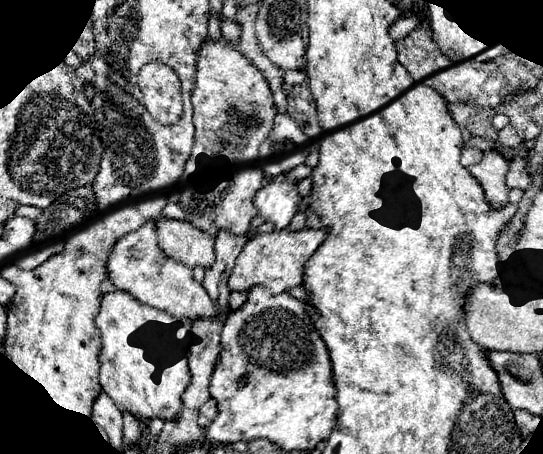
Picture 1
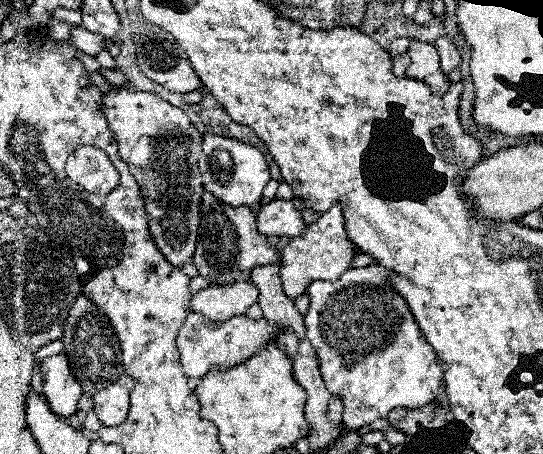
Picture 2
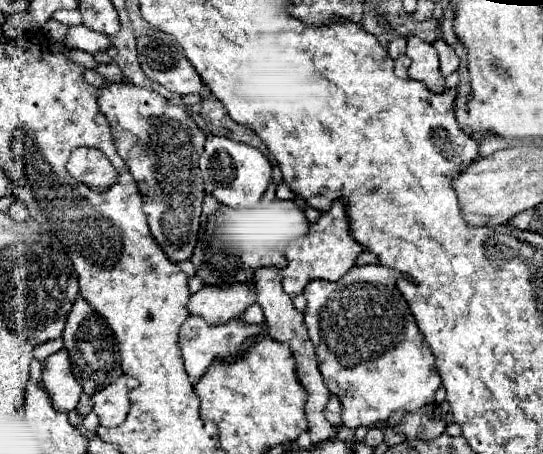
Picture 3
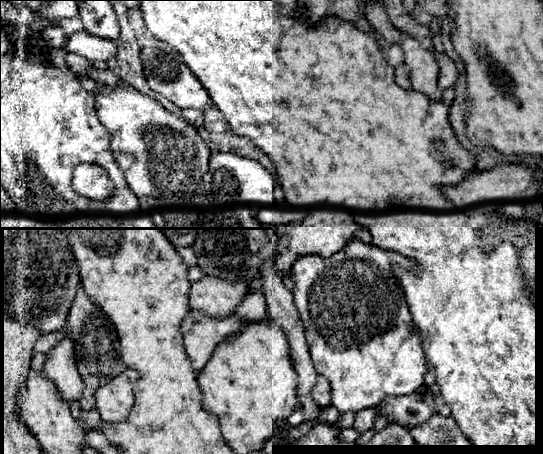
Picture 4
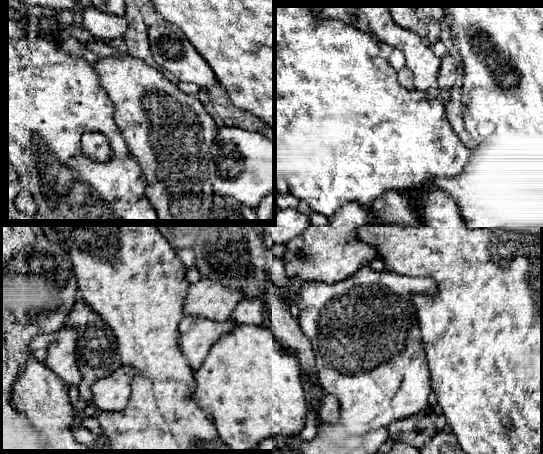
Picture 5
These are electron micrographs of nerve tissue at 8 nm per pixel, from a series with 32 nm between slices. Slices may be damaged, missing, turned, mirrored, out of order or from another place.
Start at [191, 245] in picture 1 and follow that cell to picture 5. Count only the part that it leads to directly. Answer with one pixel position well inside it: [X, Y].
[212, 299]

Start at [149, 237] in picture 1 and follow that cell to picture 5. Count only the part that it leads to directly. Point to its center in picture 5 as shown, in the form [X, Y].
[197, 335]

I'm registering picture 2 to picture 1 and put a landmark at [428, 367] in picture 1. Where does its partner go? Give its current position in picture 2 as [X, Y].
[489, 264]

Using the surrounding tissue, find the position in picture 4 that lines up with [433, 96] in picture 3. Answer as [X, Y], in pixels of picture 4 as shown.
[433, 107]

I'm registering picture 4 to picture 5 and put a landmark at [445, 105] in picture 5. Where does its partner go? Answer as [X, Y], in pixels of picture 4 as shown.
[444, 110]

